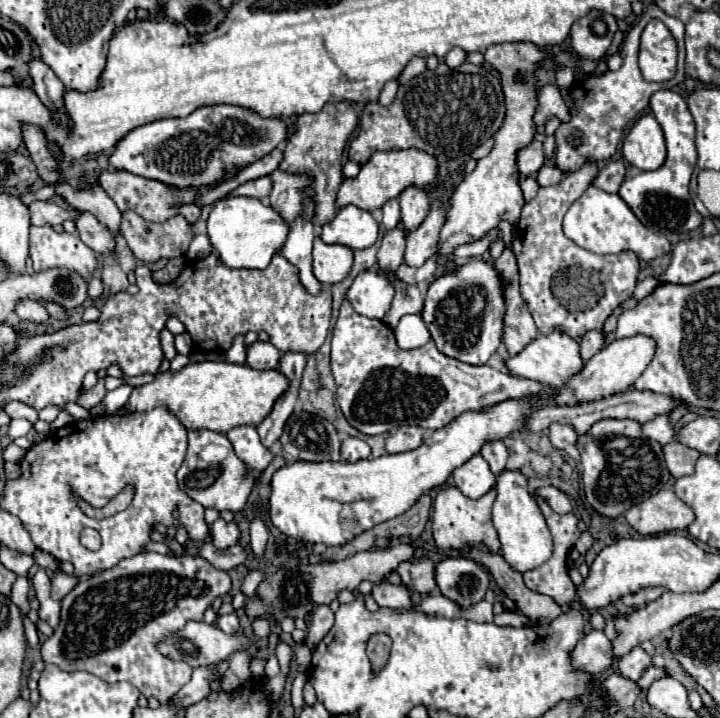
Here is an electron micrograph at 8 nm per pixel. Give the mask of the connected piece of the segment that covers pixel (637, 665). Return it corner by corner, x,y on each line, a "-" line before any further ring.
634,648
632,652
628,652
626,656
622,656
622,660
618,660
618,668
620,674
626,680
638,680
648,668
650,668
650,656
642,650
642,648

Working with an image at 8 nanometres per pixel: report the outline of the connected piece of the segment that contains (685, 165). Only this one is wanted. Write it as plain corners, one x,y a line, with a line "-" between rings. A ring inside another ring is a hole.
660,90
650,98
650,110
656,116
658,124
664,130
668,140
668,156
658,170
640,172
634,178
626,178
618,190
618,196
628,204
634,216
652,232
662,234
680,234
686,236
688,232
696,230
702,224
700,212
694,208
690,198
690,176
698,160
696,144
694,144
694,118
688,110
684,98
672,90

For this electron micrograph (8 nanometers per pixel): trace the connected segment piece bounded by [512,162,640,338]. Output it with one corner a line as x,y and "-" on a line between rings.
586,162
580,170
568,174
560,184
540,188
538,196
530,202
526,202
520,222
514,226
514,242
512,250
518,260
520,268
520,284
522,284
522,300
528,306
540,334
550,334
554,330
562,330
572,338
582,338
588,330
598,330
606,322
606,318
628,298
634,294
634,286
638,280
638,256
630,250
618,252
618,254
594,254
578,244
574,244
570,238
564,236
562,232
562,218
566,210
572,206
576,198
584,194
584,190
590,186
592,178
598,174
598,168
594,162

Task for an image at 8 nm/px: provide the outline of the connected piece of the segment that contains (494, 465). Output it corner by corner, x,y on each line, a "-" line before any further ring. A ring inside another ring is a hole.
490,440
482,446
480,456
490,464
490,470
498,476
504,468
506,468
506,458
508,458
508,450
504,446
502,440

